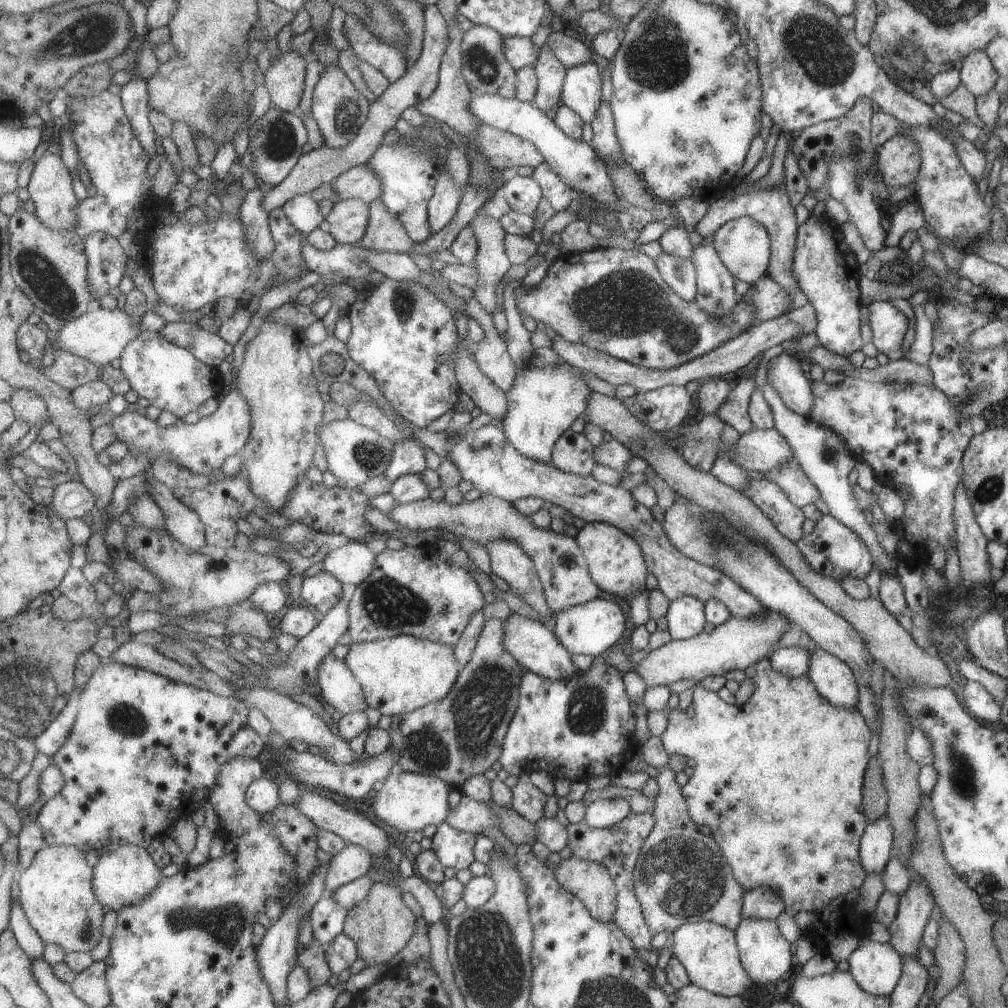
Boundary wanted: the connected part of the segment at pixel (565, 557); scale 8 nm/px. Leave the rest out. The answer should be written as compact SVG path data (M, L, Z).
M473 494L458 505L449 505L444 499L437 501L427 497L415 502L399 503L387 516L389 520L411 530L442 529L464 537L464 540L472 540L485 548L498 539L516 542L535 563L549 606L555 614L596 599L601 594L601 589L588 572L587 561L576 537L556 534L551 529L537 526L532 517L516 510L513 504L504 498Z

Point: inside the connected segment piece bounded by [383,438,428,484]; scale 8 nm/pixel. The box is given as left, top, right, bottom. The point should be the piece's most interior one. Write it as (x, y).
(410, 457)

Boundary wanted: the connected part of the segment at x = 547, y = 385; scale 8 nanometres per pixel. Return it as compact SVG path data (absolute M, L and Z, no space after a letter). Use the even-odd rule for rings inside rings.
M528 361L516 372L513 386L506 392L508 415L503 420L509 440L530 459L552 463L557 441L581 418L588 406L590 393L585 376L569 363L537 367Z

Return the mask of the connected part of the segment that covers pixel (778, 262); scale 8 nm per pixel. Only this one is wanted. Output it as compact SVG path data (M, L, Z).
M775 184L773 187L763 188L763 190L751 190L742 195L719 197L709 202L708 209L704 216L698 221L695 231L702 237L714 234L715 229L730 220L748 216L763 225L770 238L770 257L766 274L777 284L780 284L792 296L792 308L799 308L807 304L806 296L802 294L798 287L798 282L790 273L790 258L795 244L797 223L795 213L789 197L785 193L784 184Z

